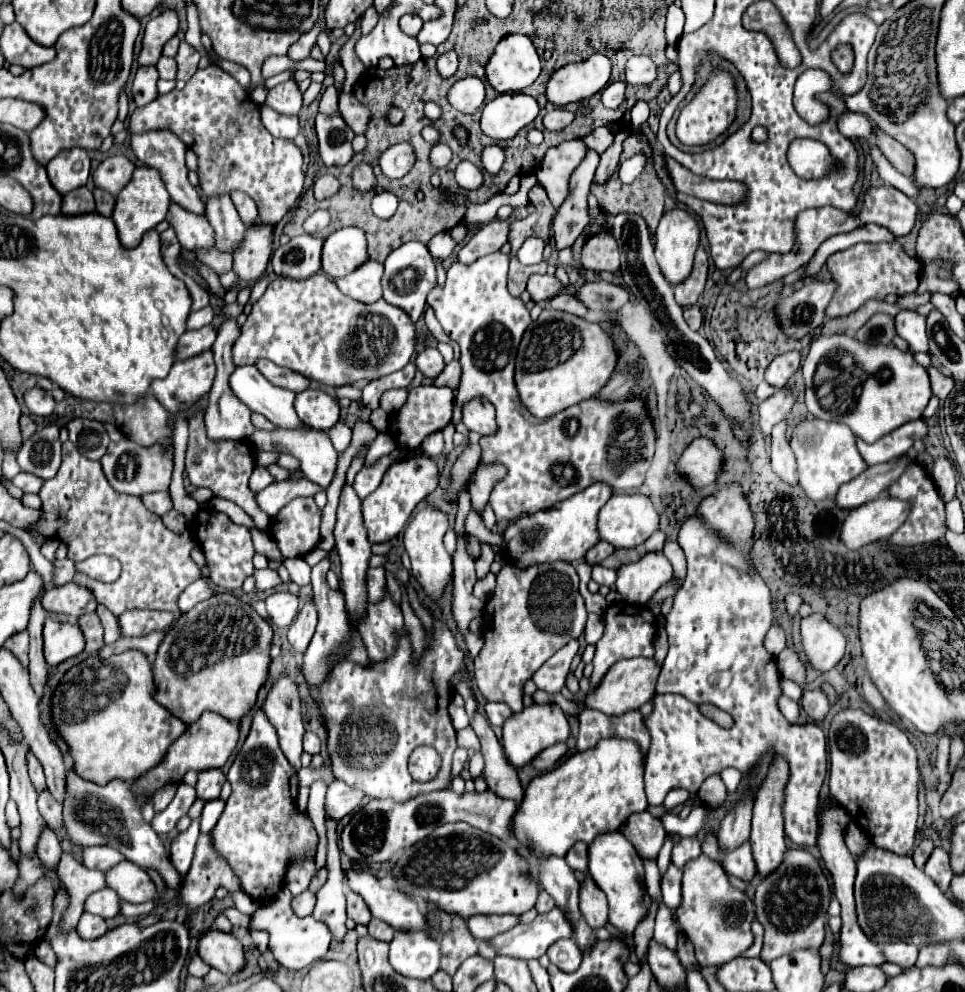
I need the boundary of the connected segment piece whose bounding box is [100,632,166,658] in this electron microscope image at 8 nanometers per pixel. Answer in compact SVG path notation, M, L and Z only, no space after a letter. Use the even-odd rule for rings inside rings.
M150 632L146 638L120 638L114 644L108 644L100 650L100 656L112 656L112 654L120 654L124 650L140 650L144 654L156 654L158 644L164 640L166 632Z

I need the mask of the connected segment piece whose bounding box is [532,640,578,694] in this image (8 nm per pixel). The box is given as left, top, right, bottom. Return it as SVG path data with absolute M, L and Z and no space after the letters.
M578 640L568 642L562 650L558 650L548 662L544 662L538 672L534 674L534 682L540 690L546 690L548 694L556 694L562 690L568 670L570 670L570 662L578 652Z

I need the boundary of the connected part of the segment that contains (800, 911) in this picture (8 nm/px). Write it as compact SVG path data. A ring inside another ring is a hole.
M790 848L784 854L784 860L772 876L766 876L756 886L754 904L756 910L764 910L764 948L762 960L772 962L774 958L794 952L794 950L818 950L824 942L828 906L832 898L832 884L826 880L826 874L810 852Z

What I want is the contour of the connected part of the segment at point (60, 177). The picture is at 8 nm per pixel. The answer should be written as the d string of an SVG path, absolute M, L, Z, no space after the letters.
M74 148L70 152L60 152L60 156L52 158L46 170L52 186L60 194L72 192L72 188L80 188L88 182L90 158L82 148Z

